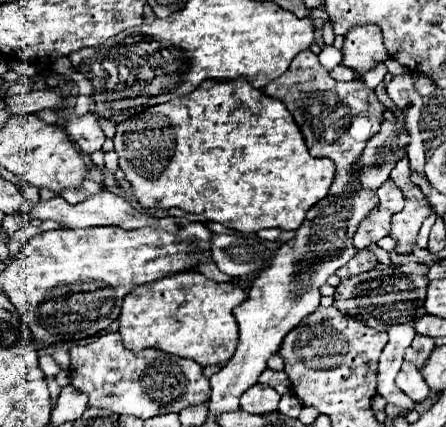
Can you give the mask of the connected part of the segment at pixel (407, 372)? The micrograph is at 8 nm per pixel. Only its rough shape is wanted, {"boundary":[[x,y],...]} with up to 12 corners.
{"boundary":[[402,363],[396,385],[412,401],[430,393],[422,373],[412,363]]}

